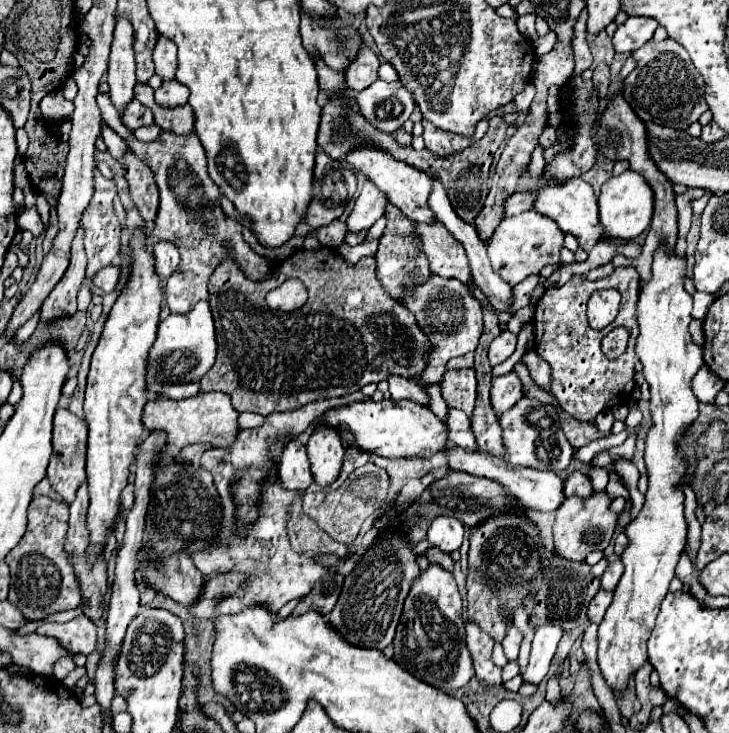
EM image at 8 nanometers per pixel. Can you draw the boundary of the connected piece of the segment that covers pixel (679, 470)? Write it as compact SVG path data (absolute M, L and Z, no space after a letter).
M660 242L652 260L652 278L640 288L636 302L636 318L640 328L636 338L636 354L644 366L644 378L650 384L650 410L654 418L644 452L648 468L648 492L638 518L626 528L630 538L630 544L622 554L626 570L598 628L598 666L608 688L618 692L620 698L624 696L628 680L636 674L636 670L648 664L648 634L656 624L660 602L664 600L664 594L668 594L678 558L686 544L688 526L684 518L684 494L676 488L684 482L682 476L686 474L686 464L676 448L676 440L698 414L698 398L692 394L690 380L704 364L702 348L692 342L688 332L688 324L692 320L692 296L684 288L686 278L686 256L678 256L674 250L668 250L666 242Z

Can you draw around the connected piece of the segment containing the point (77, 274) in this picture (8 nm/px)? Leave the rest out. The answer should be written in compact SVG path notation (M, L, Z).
M80 224L72 242L70 266L50 296L44 300L40 308L42 320L52 320L64 314L76 312L76 292L86 278L86 254L84 254L84 226Z

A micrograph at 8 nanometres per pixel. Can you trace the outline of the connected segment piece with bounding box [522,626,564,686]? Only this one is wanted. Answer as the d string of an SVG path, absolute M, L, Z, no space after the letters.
M540 626L536 630L536 636L532 640L532 654L530 654L530 664L524 670L522 678L528 684L540 684L540 680L548 674L550 662L556 654L556 646L562 638L560 626Z

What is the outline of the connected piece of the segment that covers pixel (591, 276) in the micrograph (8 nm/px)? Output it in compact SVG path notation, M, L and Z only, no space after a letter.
M602 264L602 266L598 266L598 268L592 268L584 278L586 278L586 280L600 280L600 278L606 278L612 270L614 270L612 264Z

